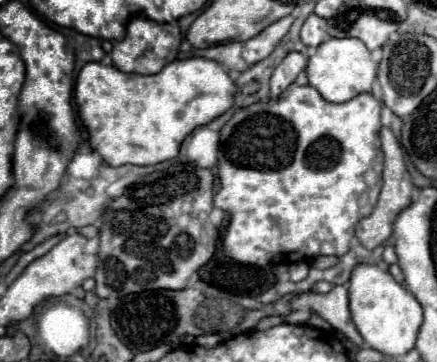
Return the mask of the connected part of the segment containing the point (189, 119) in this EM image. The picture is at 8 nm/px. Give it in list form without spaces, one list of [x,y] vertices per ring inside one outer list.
[[[188,58],[188,60],[174,60],[152,76],[124,74],[114,66],[88,62],[76,78],[74,100],[78,106],[80,120],[88,130],[90,146],[102,156],[102,160],[108,166],[124,166],[124,164],[148,166],[174,158],[180,150],[182,140],[196,126],[204,126],[232,108],[234,94],[236,94],[236,84],[230,80],[222,64],[206,58]]]

